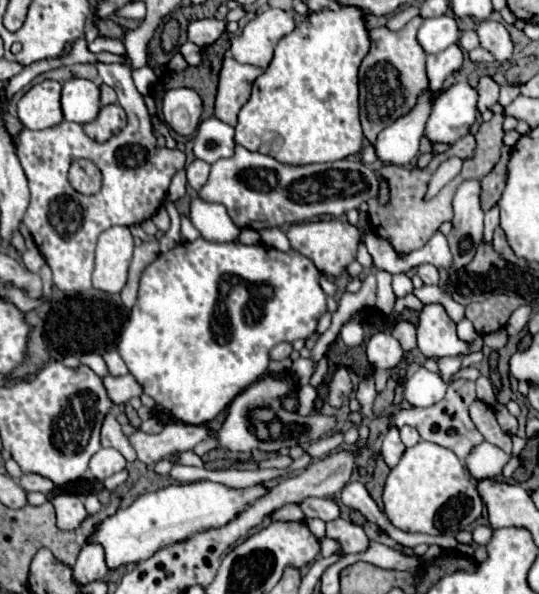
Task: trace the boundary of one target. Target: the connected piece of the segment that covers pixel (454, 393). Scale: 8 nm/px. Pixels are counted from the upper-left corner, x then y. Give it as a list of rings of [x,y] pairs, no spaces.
[[[456,380],[448,386],[448,392],[446,396],[442,398],[442,402],[434,404],[434,406],[428,406],[428,408],[398,408],[394,410],[394,414],[390,416],[390,424],[388,428],[396,426],[396,428],[402,428],[402,426],[412,426],[420,432],[422,440],[426,442],[434,442],[438,446],[444,446],[448,450],[452,450],[460,460],[466,458],[466,454],[472,450],[472,446],[476,446],[478,442],[482,442],[482,434],[478,432],[478,428],[474,426],[474,422],[470,420],[468,416],[468,408],[470,404],[476,400],[476,392],[474,392],[474,382],[470,380]]]

